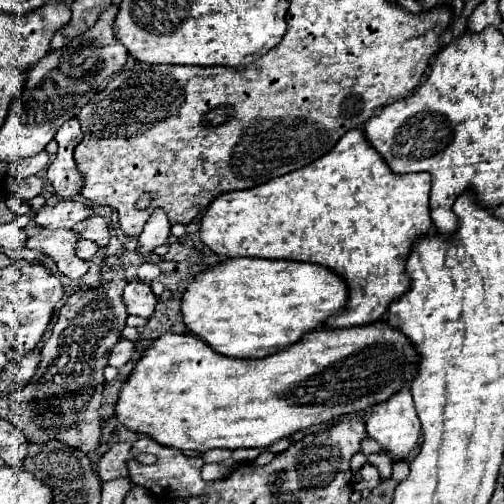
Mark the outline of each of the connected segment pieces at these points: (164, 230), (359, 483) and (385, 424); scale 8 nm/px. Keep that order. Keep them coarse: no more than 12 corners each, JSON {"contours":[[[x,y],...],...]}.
{"contours":[[[153,211],[137,239],[143,257],[153,249],[169,243],[171,223],[161,213]],[[367,463],[353,473],[355,491],[375,489],[381,483],[377,467]],[[409,389],[373,405],[369,437],[395,459],[417,447]]]}

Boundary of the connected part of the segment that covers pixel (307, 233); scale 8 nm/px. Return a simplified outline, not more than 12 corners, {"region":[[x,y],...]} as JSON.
{"region":[[355,129],[297,173],[223,193],[201,241],[333,269],[325,327],[379,321],[433,231],[431,177]]}

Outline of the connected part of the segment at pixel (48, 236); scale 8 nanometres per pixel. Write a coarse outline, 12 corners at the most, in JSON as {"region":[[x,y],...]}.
{"region":[[37,229],[27,247],[43,251],[61,275],[79,281],[89,263],[75,255],[73,229]]}

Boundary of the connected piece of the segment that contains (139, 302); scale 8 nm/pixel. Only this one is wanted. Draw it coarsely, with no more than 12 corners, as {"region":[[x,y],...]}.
{"region":[[129,281],[123,301],[129,315],[147,319],[157,297],[143,281]]}

